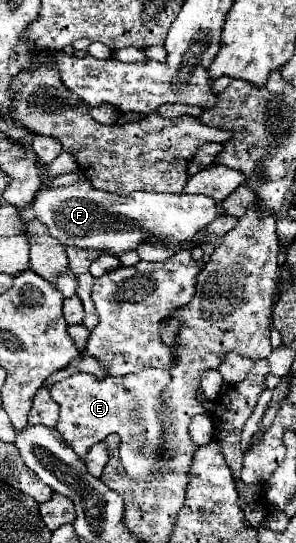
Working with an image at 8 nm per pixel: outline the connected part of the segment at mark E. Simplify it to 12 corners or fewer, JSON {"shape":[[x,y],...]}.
{"shape":[[170,372],[48,388],[56,430],[82,460],[116,432],[134,480],[170,464],[162,392]]}

